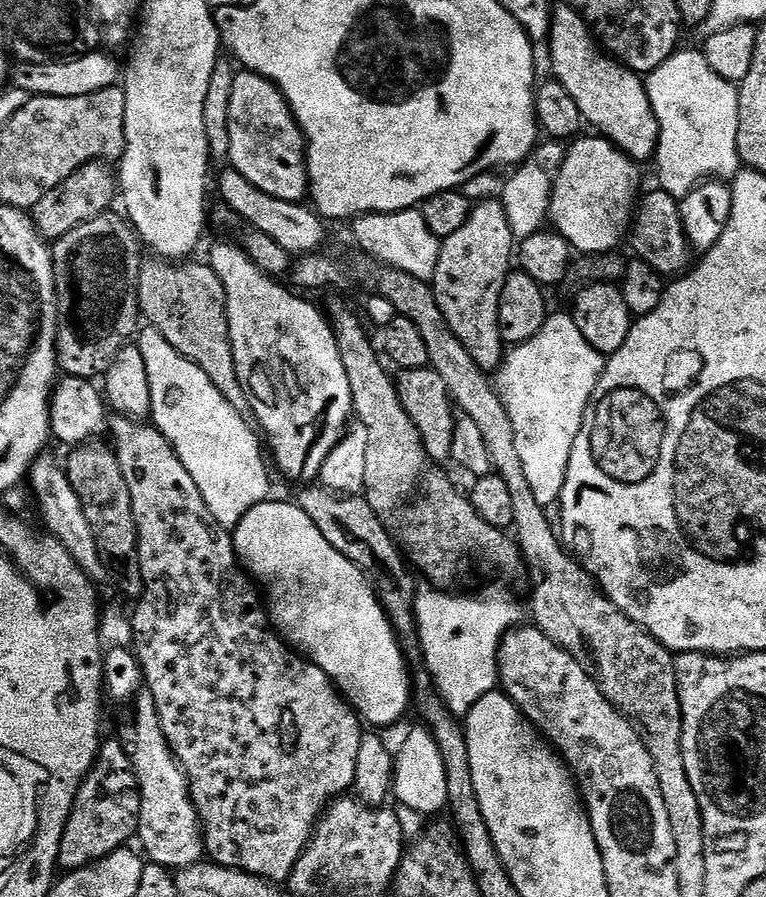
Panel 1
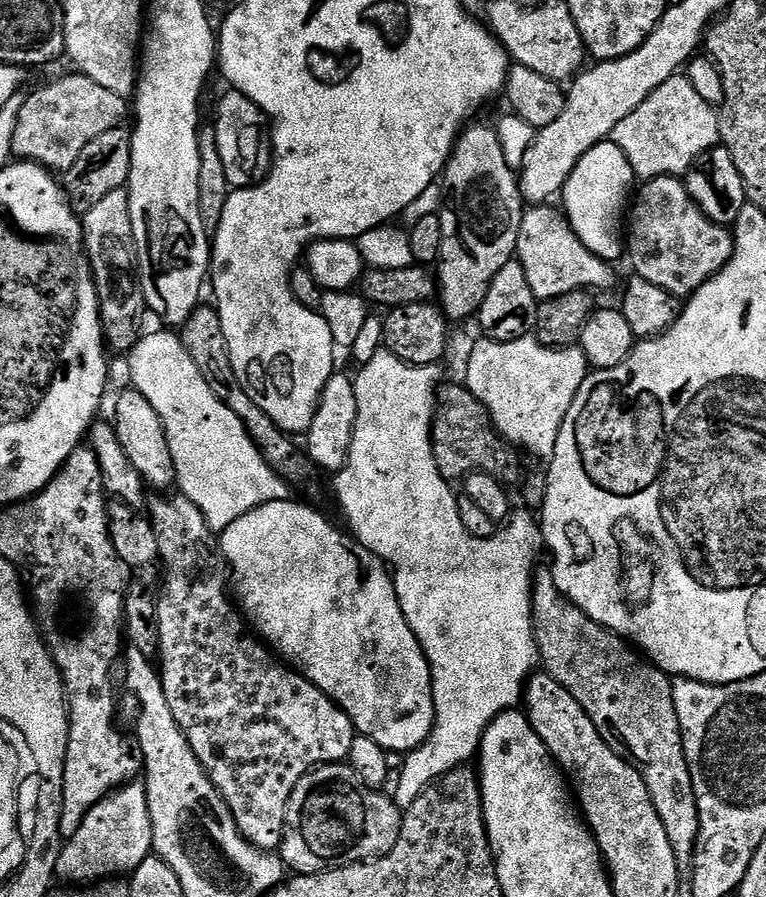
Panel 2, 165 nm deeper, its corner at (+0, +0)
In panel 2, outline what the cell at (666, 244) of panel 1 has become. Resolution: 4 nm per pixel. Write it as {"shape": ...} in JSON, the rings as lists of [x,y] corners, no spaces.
{"shape":[[[656,176],[653,180],[641,183],[631,201],[626,236],[626,250],[633,268],[631,271],[646,278],[646,282],[654,282],[654,286],[662,286],[662,290],[674,297],[693,296],[707,280],[723,270],[734,250],[732,238],[733,233],[725,225],[715,224],[706,218],[706,214],[702,214],[702,210],[698,210],[681,177]]]}

